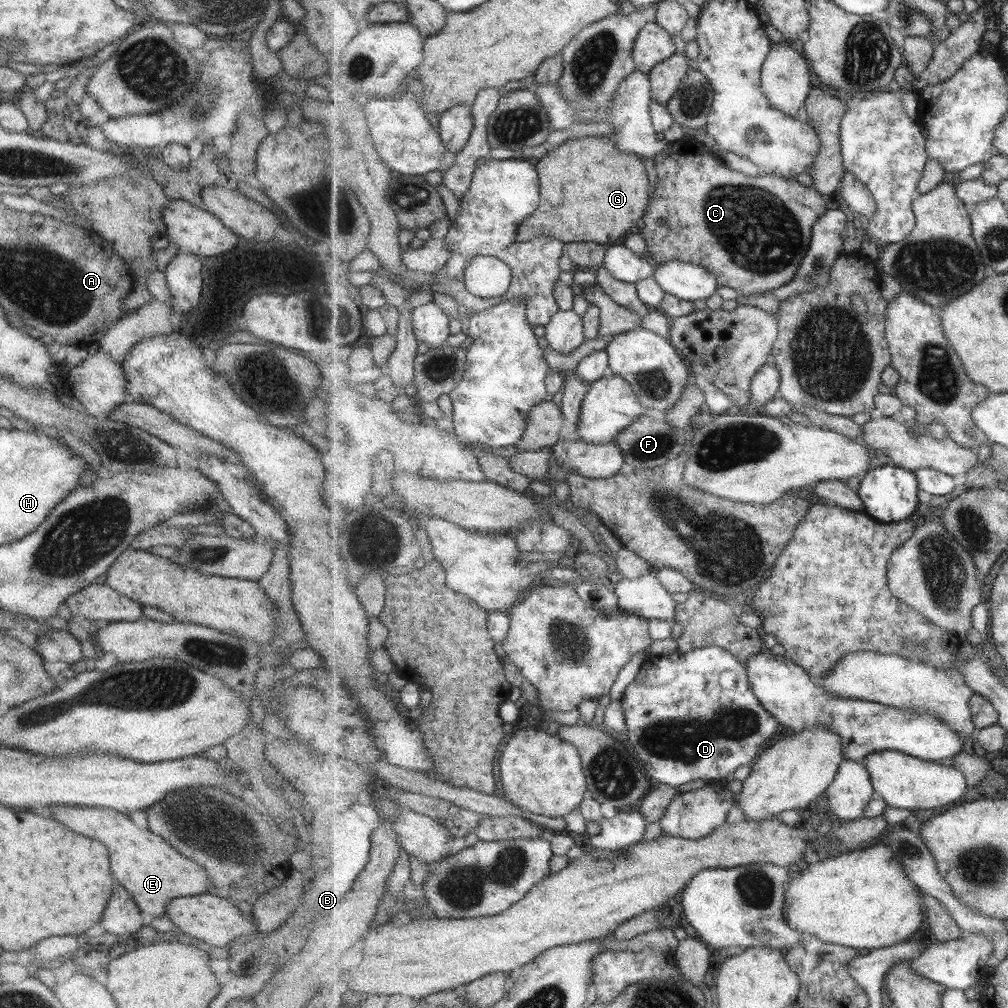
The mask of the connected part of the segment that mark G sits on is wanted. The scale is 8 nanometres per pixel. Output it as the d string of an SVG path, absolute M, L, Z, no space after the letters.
M584 137L565 141L563 146L540 155L537 162L540 174L540 205L522 223L517 240L529 242L539 236L553 236L564 244L598 242L619 245L623 236L643 218L649 204L649 176L638 154L619 150L615 140L607 137Z

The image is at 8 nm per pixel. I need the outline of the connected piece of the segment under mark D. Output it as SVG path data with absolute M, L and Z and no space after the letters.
M708 646L688 653L675 650L666 657L649 657L642 671L637 675L635 682L632 682L627 687L622 703L626 712L625 725L628 730L628 740L634 748L634 752L641 758L641 761L643 760L645 770L647 770L651 778L654 778L659 783L674 787L693 782L693 780L730 779L739 766L752 766L759 755L767 749L769 738L773 738L779 732L780 722L768 710L765 710L753 690L746 664L742 663L736 655L720 646Z

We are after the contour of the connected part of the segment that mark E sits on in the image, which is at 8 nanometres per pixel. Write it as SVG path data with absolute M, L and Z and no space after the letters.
M64 804L49 806L48 814L73 834L99 840L107 848L111 874L116 884L121 885L131 895L137 908L145 914L163 916L166 904L172 898L206 892L208 876L203 868L177 854L177 850L173 850L149 830L139 830L125 814L105 808Z

